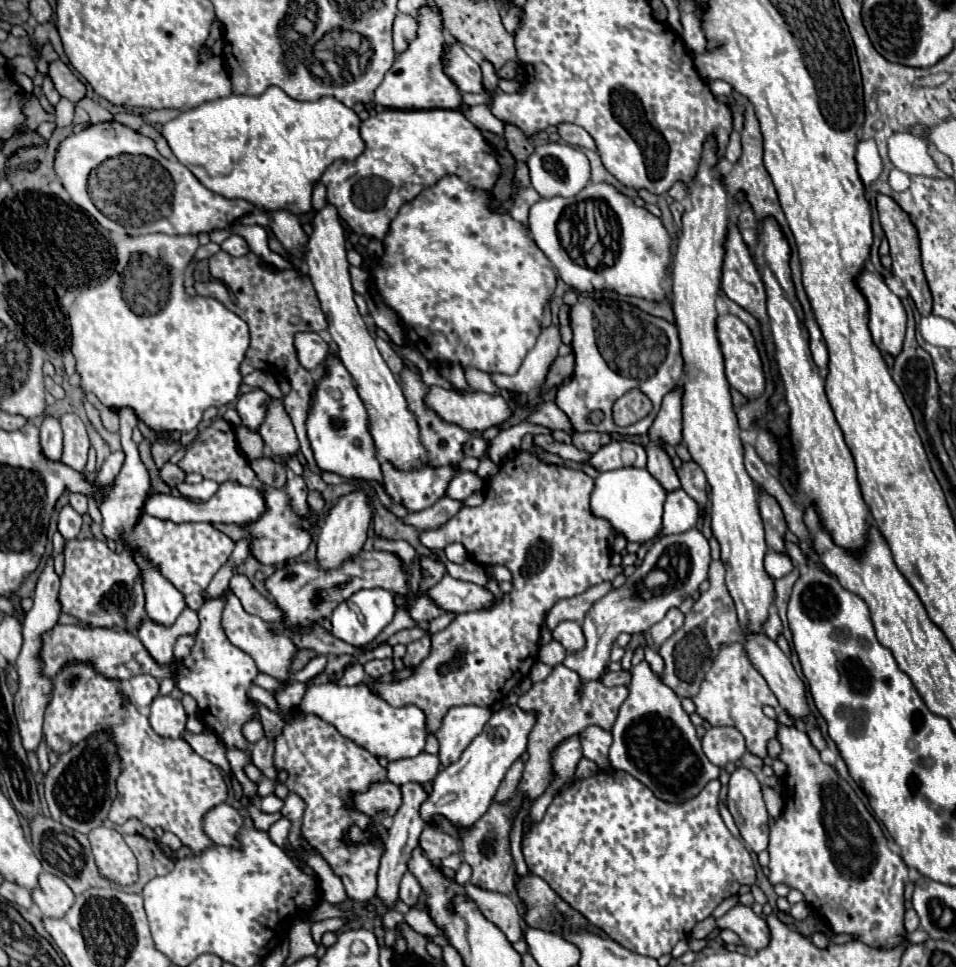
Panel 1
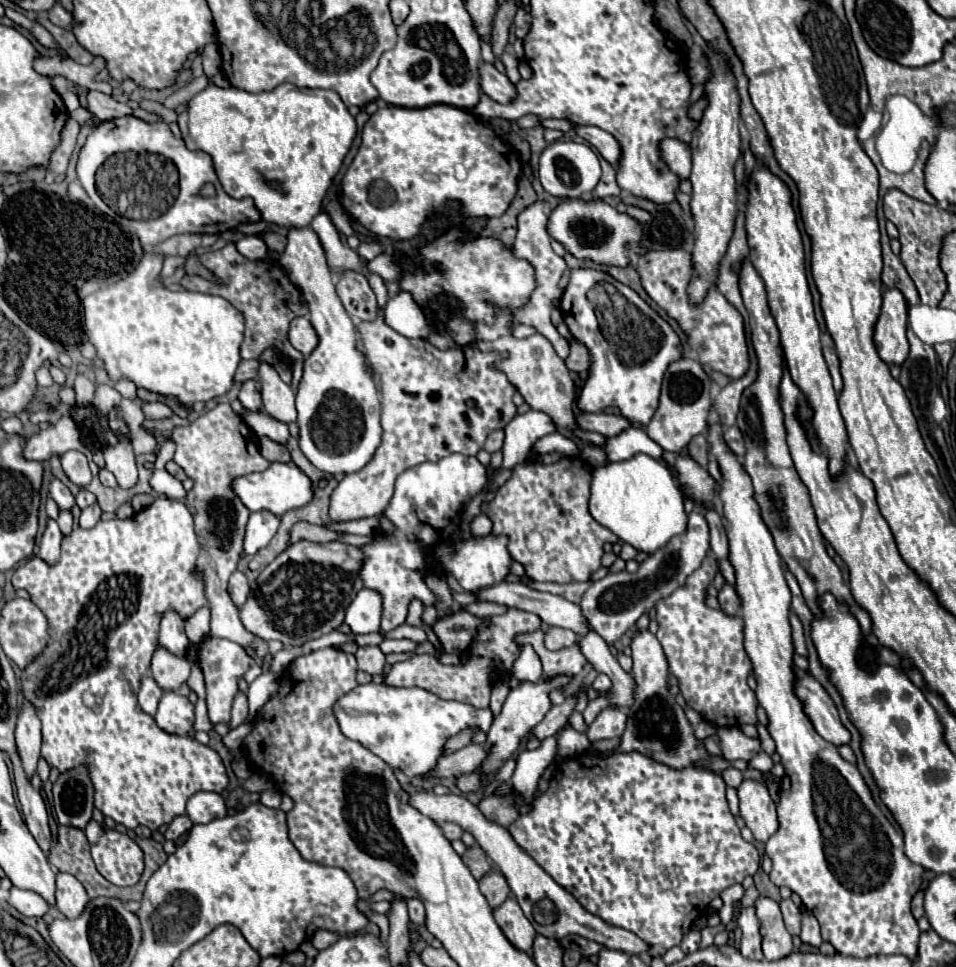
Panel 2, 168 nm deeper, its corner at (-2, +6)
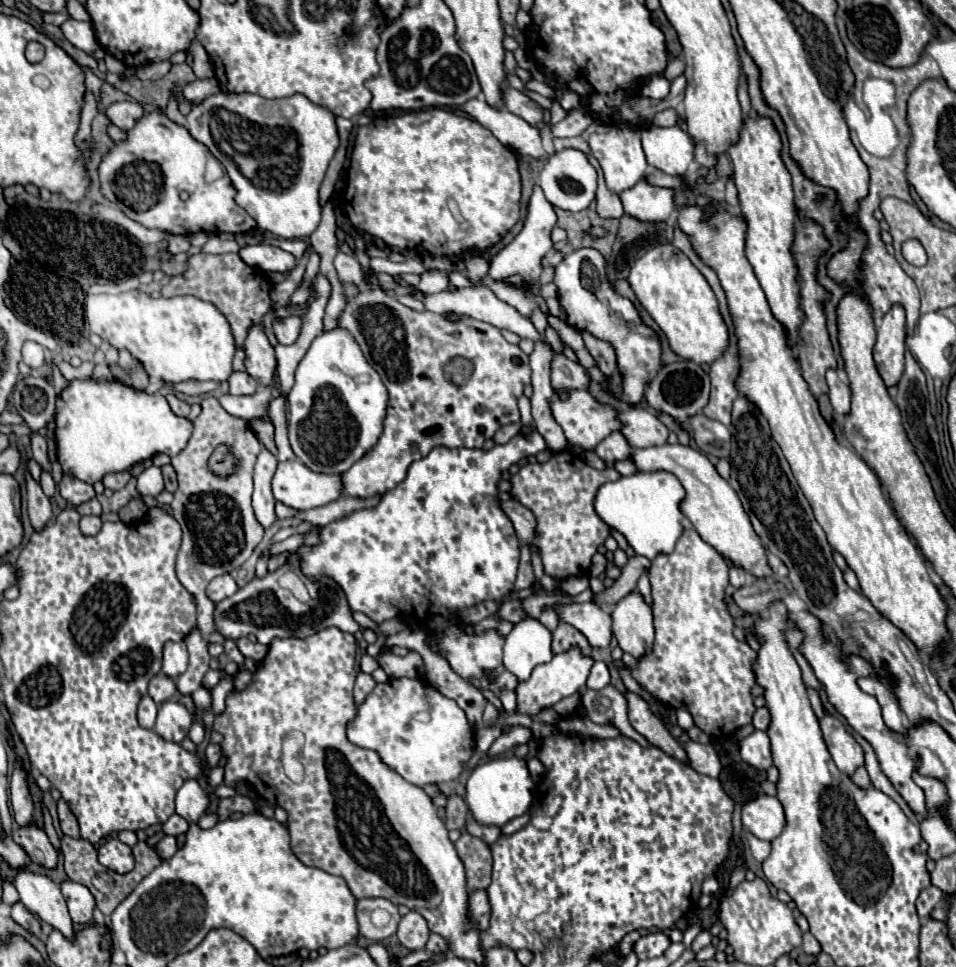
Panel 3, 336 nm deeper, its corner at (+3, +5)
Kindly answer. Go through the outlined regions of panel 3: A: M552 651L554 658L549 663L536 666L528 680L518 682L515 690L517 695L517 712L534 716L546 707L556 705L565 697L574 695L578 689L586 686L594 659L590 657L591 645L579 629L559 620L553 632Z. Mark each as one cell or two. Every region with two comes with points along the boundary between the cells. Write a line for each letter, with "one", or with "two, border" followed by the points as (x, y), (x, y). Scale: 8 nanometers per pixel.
A: two, border (554, 654), (574, 645), (577, 645), (584, 653), (588, 654)

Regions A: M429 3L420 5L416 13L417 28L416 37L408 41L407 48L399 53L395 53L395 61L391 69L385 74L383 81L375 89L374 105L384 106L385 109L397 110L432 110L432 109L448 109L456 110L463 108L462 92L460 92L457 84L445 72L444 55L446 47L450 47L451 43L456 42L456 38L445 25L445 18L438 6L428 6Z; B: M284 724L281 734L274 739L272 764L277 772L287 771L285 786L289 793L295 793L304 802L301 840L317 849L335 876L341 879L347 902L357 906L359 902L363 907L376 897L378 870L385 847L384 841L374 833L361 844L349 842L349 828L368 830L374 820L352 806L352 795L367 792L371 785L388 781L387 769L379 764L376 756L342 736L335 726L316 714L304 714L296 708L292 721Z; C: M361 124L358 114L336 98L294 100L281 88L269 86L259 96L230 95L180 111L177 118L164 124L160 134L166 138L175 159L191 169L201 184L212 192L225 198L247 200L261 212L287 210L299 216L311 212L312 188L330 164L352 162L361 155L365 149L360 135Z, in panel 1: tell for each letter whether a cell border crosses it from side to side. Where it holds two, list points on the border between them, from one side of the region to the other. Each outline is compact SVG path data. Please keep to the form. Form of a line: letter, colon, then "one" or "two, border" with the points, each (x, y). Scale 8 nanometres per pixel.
A: one
B: one
C: one

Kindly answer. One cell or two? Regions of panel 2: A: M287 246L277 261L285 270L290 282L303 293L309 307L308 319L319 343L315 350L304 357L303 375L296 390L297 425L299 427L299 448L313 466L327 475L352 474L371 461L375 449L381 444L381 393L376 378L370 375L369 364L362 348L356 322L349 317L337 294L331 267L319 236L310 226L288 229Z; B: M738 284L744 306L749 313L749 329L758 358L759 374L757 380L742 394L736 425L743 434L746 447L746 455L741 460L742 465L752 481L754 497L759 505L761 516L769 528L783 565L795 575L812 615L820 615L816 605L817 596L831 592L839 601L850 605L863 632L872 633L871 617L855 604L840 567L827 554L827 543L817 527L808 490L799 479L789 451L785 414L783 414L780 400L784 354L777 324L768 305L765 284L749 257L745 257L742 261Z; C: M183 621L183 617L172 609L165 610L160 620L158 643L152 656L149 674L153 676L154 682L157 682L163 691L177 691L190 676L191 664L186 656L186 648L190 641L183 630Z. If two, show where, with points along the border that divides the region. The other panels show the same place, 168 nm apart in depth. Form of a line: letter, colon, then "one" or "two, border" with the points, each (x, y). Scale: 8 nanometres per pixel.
A: one
B: one
C: two, border (158, 643), (178, 656), (185, 655)

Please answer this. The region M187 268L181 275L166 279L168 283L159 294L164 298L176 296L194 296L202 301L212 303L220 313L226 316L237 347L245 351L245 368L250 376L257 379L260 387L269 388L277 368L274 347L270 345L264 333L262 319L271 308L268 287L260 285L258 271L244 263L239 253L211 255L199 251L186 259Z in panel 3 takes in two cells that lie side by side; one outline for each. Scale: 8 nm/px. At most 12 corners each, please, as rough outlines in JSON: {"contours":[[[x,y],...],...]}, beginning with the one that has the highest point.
{"contours":[[[199,251],[164,298],[194,296],[226,316],[237,347],[271,308],[239,253]],[[262,322],[248,329],[246,372],[269,388],[277,362]]]}

